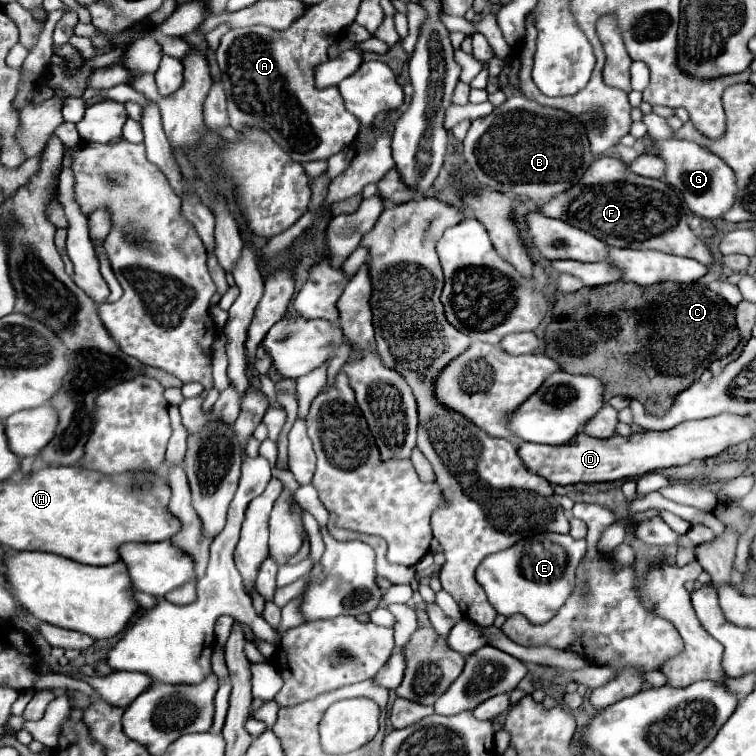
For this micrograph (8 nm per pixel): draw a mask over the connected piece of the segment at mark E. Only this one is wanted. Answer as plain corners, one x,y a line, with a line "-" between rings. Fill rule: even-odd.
545,533
545,537
521,539
509,549
485,557
475,571
475,579
487,593
489,603
497,609
497,613
505,617
521,613
531,623
547,623
551,617
557,615
559,607
567,601
569,593
573,591
575,567
583,555
585,555
585,539
573,539
571,535
561,535
561,533

